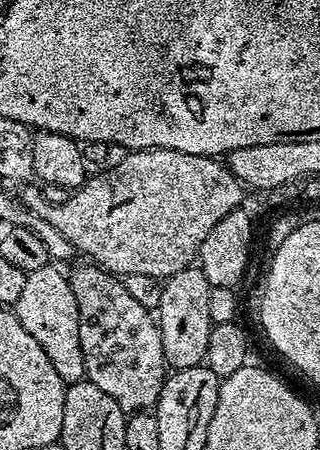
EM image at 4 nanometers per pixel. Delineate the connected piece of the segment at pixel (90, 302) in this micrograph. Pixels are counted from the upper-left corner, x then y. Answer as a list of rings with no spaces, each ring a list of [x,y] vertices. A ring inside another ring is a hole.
[[[83,261],[80,267],[69,271],[69,278],[77,301],[86,382],[109,393],[125,413],[154,408],[165,378],[161,333],[156,316],[125,290],[120,276],[104,271],[90,261]]]

